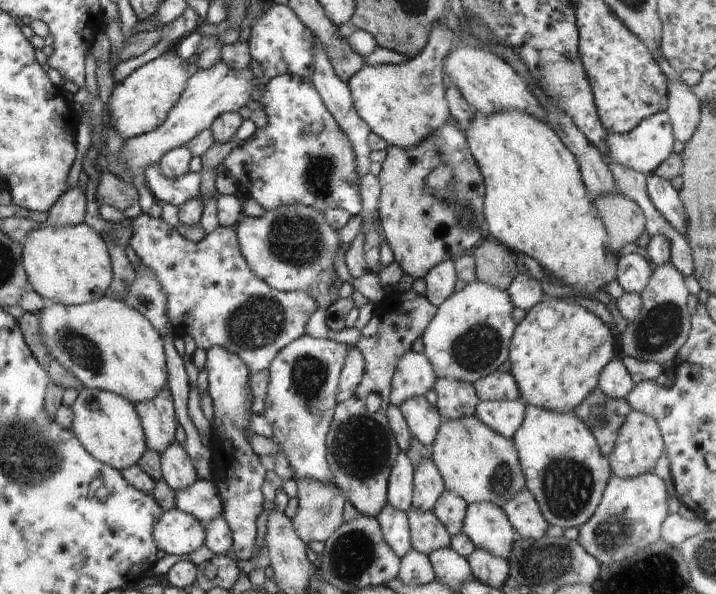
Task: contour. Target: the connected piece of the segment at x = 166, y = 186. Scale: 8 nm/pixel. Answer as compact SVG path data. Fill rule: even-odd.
M158 165L147 166L143 172L146 177L146 186L160 204L172 204L172 206L180 208L190 198L201 198L199 172L188 171L186 176L176 178L176 180L162 176L160 174L162 170L158 168Z

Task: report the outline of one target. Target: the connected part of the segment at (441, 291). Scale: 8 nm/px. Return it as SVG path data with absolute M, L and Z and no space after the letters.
M447 260L432 267L423 278L426 283L427 299L435 306L440 306L456 288L457 274L454 260Z

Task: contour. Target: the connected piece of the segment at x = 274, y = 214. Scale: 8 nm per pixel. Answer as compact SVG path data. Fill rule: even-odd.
M304 204L280 205L270 208L260 217L243 216L235 226L238 244L250 270L264 280L270 288L279 291L304 290L316 300L317 308L327 309L337 299L332 296L331 285L337 277L334 257L348 246L340 242L337 231L326 222L324 211Z

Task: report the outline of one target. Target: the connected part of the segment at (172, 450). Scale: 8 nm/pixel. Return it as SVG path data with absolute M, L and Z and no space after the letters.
M176 440L161 454L161 470L163 479L174 492L190 488L199 479L186 449Z

